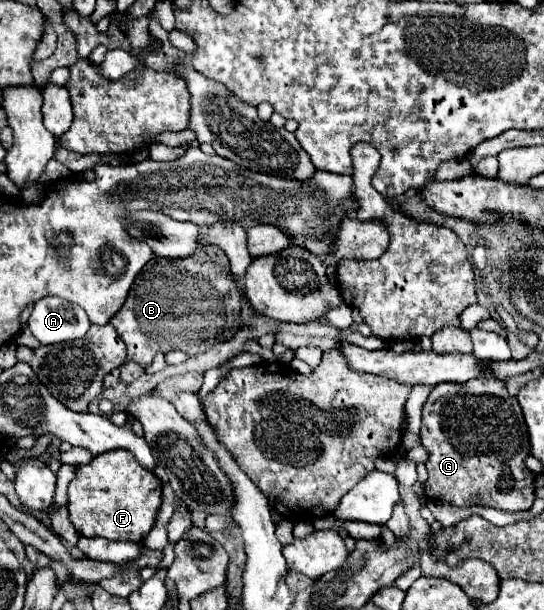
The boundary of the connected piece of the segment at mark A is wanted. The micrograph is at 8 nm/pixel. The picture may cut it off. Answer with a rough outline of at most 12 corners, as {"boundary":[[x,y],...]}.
{"boundary":[[60,297],[34,303],[26,327],[42,345],[86,337],[82,307]]}

